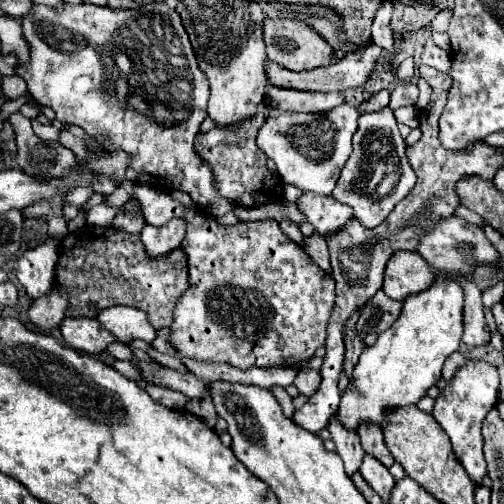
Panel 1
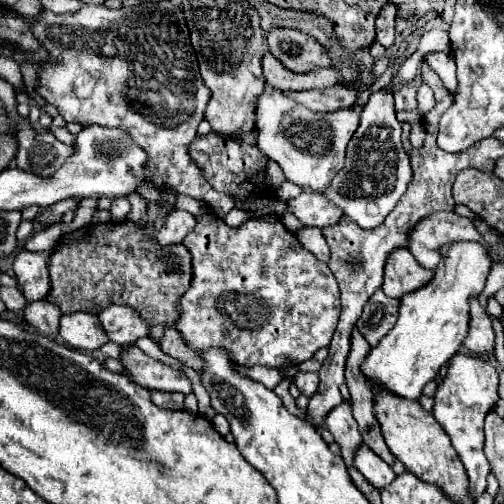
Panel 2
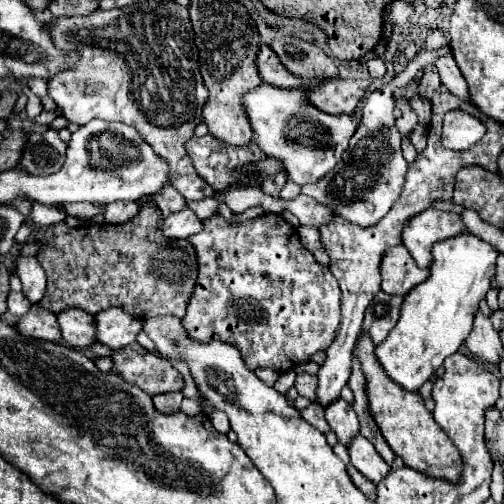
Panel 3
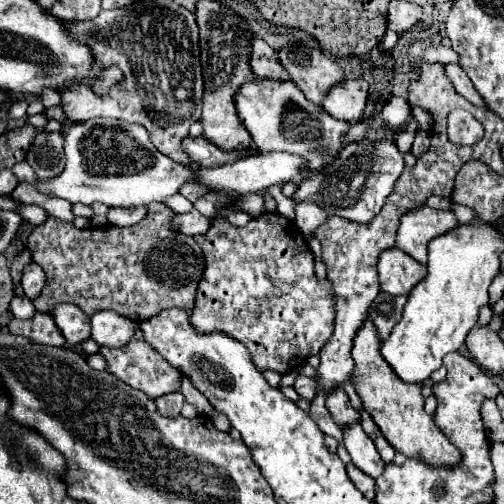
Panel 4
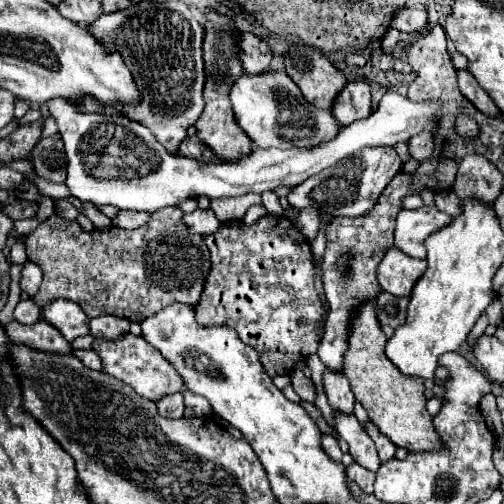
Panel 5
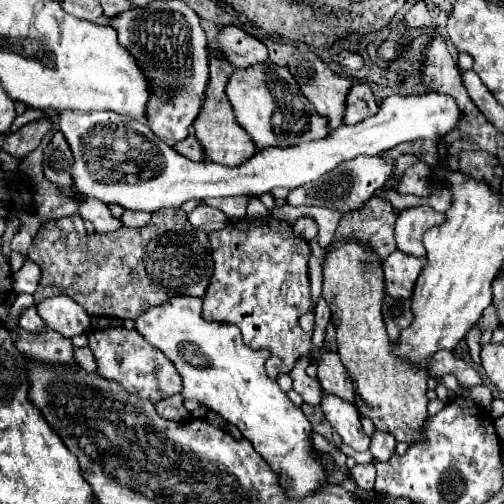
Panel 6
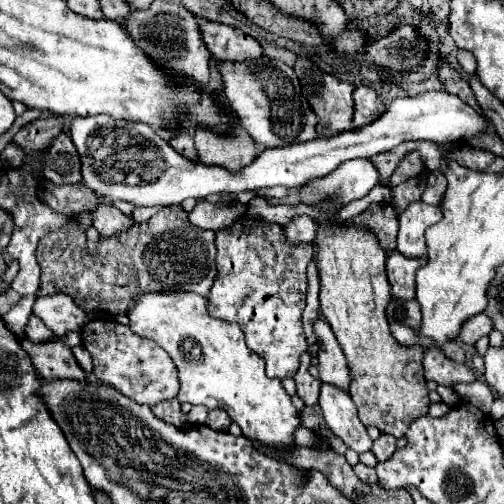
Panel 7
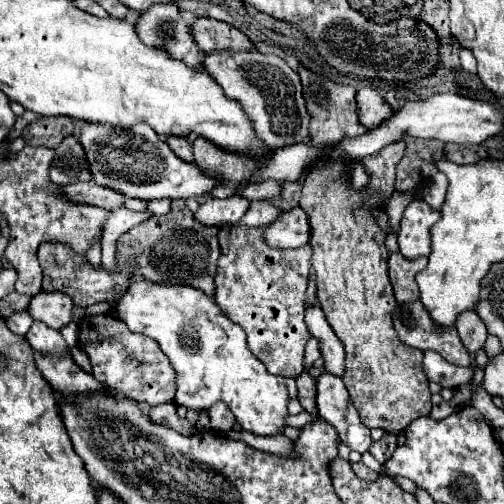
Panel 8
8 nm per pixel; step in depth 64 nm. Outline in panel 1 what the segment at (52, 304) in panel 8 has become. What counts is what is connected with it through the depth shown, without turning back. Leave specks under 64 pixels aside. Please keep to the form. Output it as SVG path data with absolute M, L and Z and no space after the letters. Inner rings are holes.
M64 318L60 332L70 348L86 354L100 354L114 342L112 334L104 330L96 318Z

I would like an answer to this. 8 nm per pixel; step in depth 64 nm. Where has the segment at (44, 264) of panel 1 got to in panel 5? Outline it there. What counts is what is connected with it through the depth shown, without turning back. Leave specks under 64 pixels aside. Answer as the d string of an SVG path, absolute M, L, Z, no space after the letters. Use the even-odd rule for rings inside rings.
M26 262L22 268L22 276L20 276L20 288L28 292L30 296L34 296L40 288L40 282L42 282L42 270L36 264Z

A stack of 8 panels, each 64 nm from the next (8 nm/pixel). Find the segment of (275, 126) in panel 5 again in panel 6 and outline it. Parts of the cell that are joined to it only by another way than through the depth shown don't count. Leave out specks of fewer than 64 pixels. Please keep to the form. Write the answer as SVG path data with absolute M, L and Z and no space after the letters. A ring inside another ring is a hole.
M256 64L256 68L234 68L226 96L234 108L236 122L250 134L258 148L264 146L292 146L328 136L328 120L322 118L312 104L302 96L296 78L286 66Z

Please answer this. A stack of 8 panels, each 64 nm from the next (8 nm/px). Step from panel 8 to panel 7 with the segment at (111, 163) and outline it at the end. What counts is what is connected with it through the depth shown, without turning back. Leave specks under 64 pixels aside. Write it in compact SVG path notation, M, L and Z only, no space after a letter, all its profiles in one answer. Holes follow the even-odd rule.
M432 90L414 98L392 100L392 104L386 106L386 112L376 122L358 128L356 132L342 132L332 138L316 138L284 148L268 148L240 172L228 172L226 168L184 160L184 156L174 152L174 148L162 136L142 122L120 122L112 120L110 116L86 116L74 118L68 130L82 158L82 182L96 194L112 202L126 200L136 206L170 206L180 204L186 198L202 200L210 194L224 192L250 192L270 186L298 188L312 178L326 176L346 160L372 158L380 152L392 150L404 140L430 140L438 144L460 142L484 134L488 126L488 116L476 112L458 96L444 90Z

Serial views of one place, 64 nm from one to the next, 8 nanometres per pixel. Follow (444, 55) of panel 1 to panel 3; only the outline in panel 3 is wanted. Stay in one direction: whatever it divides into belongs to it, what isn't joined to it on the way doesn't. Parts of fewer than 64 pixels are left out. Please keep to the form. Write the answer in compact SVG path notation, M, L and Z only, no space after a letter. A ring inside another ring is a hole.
M452 56L440 58L440 60L436 62L436 68L438 68L438 72L440 72L442 84L446 84L446 88L448 88L454 96L458 96L458 98L462 98L462 100L468 100L468 82L464 80L464 76L462 76L458 64L454 62L454 58L452 58Z

